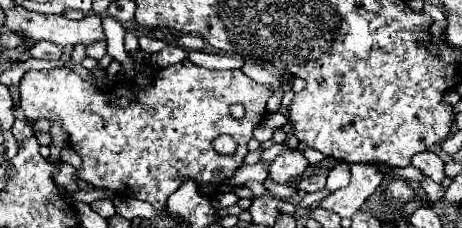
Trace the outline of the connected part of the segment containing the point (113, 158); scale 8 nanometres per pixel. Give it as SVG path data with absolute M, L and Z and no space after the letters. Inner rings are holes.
M184 59L184 61L176 63L176 65L168 65L168 67L164 67L164 69L158 69L154 83L152 83L150 87L142 87L142 89L140 89L138 85L132 85L132 83L124 81L124 79L118 81L118 83L114 83L114 85L108 87L108 89L94 89L94 85L90 85L88 81L84 81L84 79L82 79L80 75L76 75L70 67L54 67L54 69L42 69L42 71L34 71L34 69L32 69L32 71L28 71L28 73L24 73L24 77L22 77L22 81L20 81L20 101L18 101L18 103L20 103L20 109L22 109L22 113L24 113L24 117L26 117L28 121L48 119L50 123L60 123L60 125L62 125L62 129L68 133L68 145L82 157L82 169L78 171L80 179L92 183L94 187L112 189L112 191L116 191L116 193L120 193L120 195L128 195L128 197L142 199L142 201L150 201L156 209L162 209L162 207L166 207L166 199L168 199L188 177L196 179L198 185L204 185L204 183L208 183L208 181L214 183L214 185L218 187L216 193L234 191L234 189L228 189L228 183L224 183L224 181L228 181L228 179L234 175L234 171L242 165L242 159L244 159L246 153L248 153L248 141L252 139L252 131L254 131L256 125L262 123L262 119L264 119L264 115L266 115L266 101L268 101L270 95L272 95L272 91L270 91L268 87L252 81L252 79L246 77L240 69L234 69L234 71L210 71L210 69L204 69L204 67L196 67L196 65L192 65L188 59ZM126 89L128 89L130 93L134 93L134 99L132 99L132 101L126 101ZM232 103L242 103L242 105L246 107L244 119L234 121L234 119L230 117L228 107L230 107ZM220 135L230 135L230 137L234 137L234 141L238 141L236 153L232 153L232 155L220 155L220 153L212 147L212 141L214 141L216 137L220 137Z

